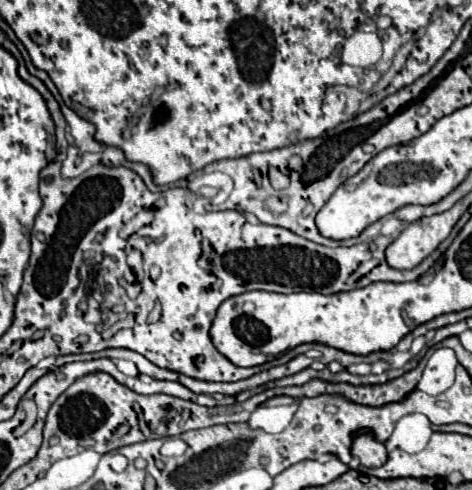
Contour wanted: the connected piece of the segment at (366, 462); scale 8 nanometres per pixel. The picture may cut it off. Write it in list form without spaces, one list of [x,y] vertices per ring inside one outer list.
[[[361,432],[353,440],[351,454],[359,458],[361,466],[365,468],[379,468],[387,462],[387,450],[381,442],[377,442],[369,432]]]

